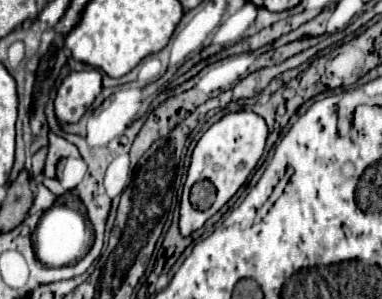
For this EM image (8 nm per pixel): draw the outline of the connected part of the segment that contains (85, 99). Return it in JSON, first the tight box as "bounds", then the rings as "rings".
{"bounds":[55,69,101,123],"rings":[[[97,69],[75,71],[59,87],[55,97],[55,115],[61,123],[75,123],[101,93],[101,73]]]}

